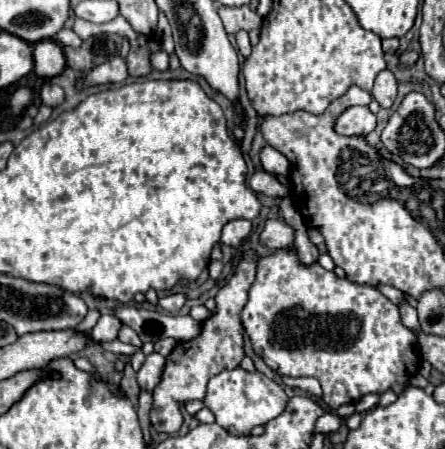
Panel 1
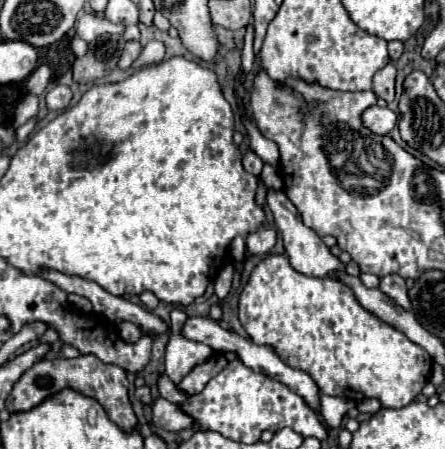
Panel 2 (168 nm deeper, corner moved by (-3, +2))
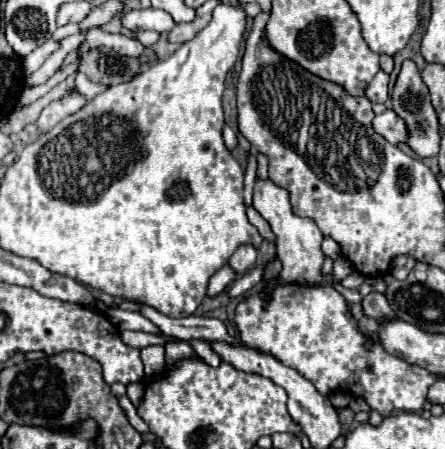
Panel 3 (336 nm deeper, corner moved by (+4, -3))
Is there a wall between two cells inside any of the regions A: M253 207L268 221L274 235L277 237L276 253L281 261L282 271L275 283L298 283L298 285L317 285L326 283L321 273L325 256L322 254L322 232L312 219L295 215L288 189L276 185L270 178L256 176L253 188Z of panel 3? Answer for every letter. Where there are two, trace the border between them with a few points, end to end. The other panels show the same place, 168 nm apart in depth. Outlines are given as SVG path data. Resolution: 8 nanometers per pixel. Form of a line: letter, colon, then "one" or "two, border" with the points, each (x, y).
A: one

